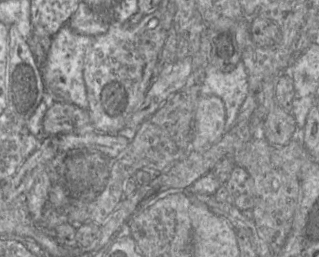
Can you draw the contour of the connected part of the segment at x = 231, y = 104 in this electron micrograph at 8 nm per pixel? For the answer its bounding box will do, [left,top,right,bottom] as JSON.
[200,60,248,132]

